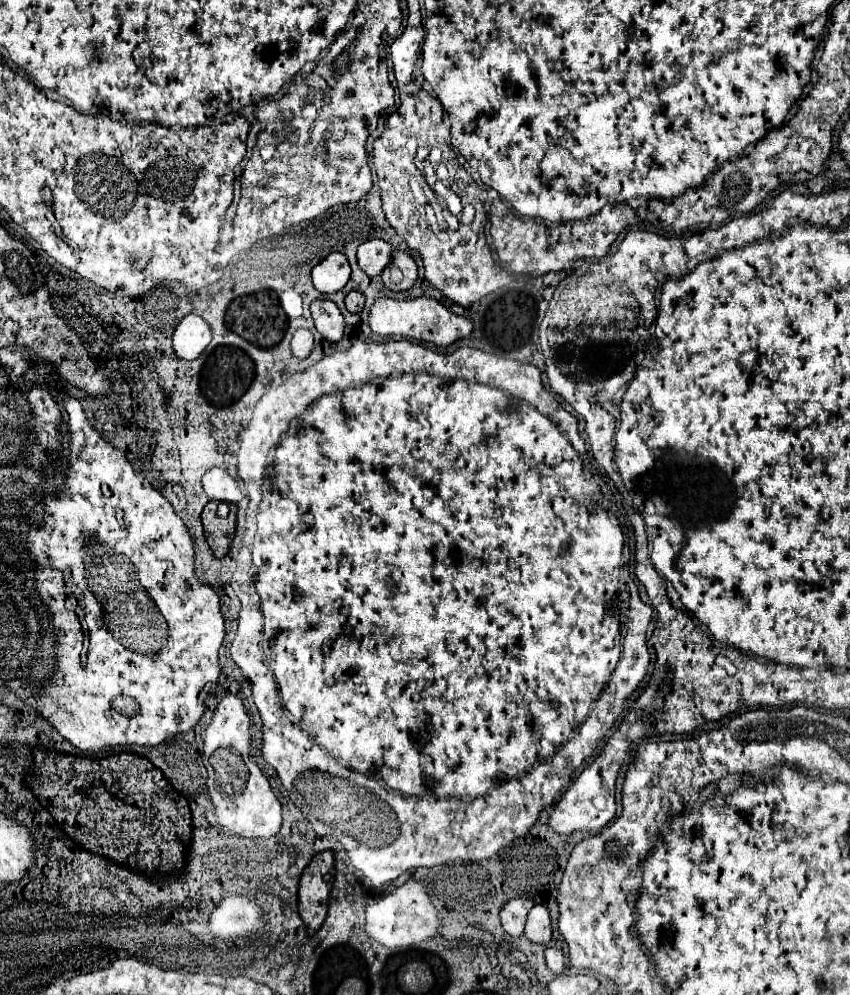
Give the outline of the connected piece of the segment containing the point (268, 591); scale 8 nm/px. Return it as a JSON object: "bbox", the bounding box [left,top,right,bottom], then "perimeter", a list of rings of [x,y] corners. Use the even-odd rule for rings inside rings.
{"bbox":[217,325,657,889],"perimeter":[[[538,325],[538,343],[537,343],[537,345],[534,345],[534,349],[532,349],[532,361],[538,361],[538,363],[536,363],[536,365],[534,365],[534,363],[530,363],[530,361],[518,361],[518,359],[512,359],[512,357],[500,357],[500,355],[492,355],[492,353],[484,353],[484,351],[480,351],[480,349],[472,349],[472,347],[460,347],[460,349],[456,349],[456,351],[454,351],[454,353],[440,353],[440,351],[432,351],[432,349],[426,349],[426,347],[422,347],[422,345],[416,345],[416,343],[410,343],[410,341],[384,341],[384,343],[368,343],[368,342],[366,342],[366,341],[363,341],[363,340],[360,340],[360,339],[358,339],[358,340],[356,340],[356,341],[355,341],[355,342],[354,342],[354,343],[353,343],[353,344],[352,344],[352,346],[351,346],[351,347],[350,347],[350,349],[346,349],[346,351],[336,351],[336,353],[332,353],[332,355],[324,355],[324,357],[322,357],[322,361],[318,361],[318,363],[314,363],[314,365],[312,365],[312,367],[308,367],[308,369],[306,369],[306,371],[302,371],[302,373],[294,373],[294,375],[292,375],[292,377],[290,377],[290,379],[286,379],[286,381],[284,381],[284,383],[282,383],[282,385],[280,385],[280,387],[276,387],[276,389],[270,389],[270,391],[268,391],[268,393],[266,393],[266,395],[264,395],[264,397],[262,397],[262,399],[260,399],[260,401],[258,401],[258,405],[256,405],[256,409],[254,409],[254,415],[252,415],[252,421],[250,421],[250,425],[248,425],[248,429],[246,429],[246,431],[244,431],[244,433],[242,433],[242,441],[240,441],[240,443],[242,443],[242,445],[240,445],[240,447],[238,447],[238,455],[236,455],[236,463],[230,463],[230,465],[224,465],[224,467],[220,467],[220,465],[217,465],[217,467],[218,467],[218,468],[222,468],[222,469],[224,469],[224,470],[225,470],[225,471],[226,471],[226,473],[228,473],[228,475],[230,475],[230,477],[234,477],[234,480],[235,480],[235,481],[236,481],[236,482],[237,482],[237,480],[236,480],[236,478],[238,478],[238,477],[240,477],[240,481],[242,481],[242,483],[244,483],[244,487],[246,487],[246,491],[248,491],[248,497],[250,497],[250,505],[248,505],[248,523],[252,523],[252,519],[254,519],[254,517],[256,517],[256,519],[258,519],[258,531],[256,531],[256,541],[254,541],[254,545],[252,545],[252,561],[254,561],[254,569],[256,569],[256,577],[252,577],[252,563],[246,563],[246,561],[240,561],[240,565],[238,565],[238,569],[236,569],[236,571],[234,571],[234,575],[232,575],[232,579],[230,579],[230,585],[232,585],[232,589],[234,589],[234,591],[236,591],[236,595],[238,595],[238,597],[240,597],[240,603],[242,603],[242,607],[240,607],[240,617],[238,617],[238,631],[236,631],[236,637],[234,637],[234,641],[232,641],[232,647],[230,647],[230,655],[232,655],[232,659],[234,659],[234,663],[236,663],[236,665],[238,665],[238,667],[240,667],[240,671],[242,671],[242,675],[244,675],[244,677],[246,677],[246,679],[248,679],[248,681],[250,681],[250,685],[252,685],[252,697],[254,697],[254,703],[256,703],[256,707],[258,707],[258,713],[260,713],[260,717],[262,717],[262,757],[264,757],[264,761],[266,761],[266,763],[268,763],[268,765],[272,765],[272,767],[274,767],[274,769],[276,769],[276,771],[275,771],[275,770],[271,770],[271,771],[272,771],[272,773],[269,773],[269,772],[268,772],[268,773],[266,773],[266,774],[267,774],[267,776],[275,776],[275,777],[273,777],[273,779],[276,779],[276,777],[277,777],[277,778],[279,778],[279,777],[280,777],[280,778],[279,778],[279,779],[278,779],[278,780],[277,780],[277,781],[275,781],[275,783],[273,783],[273,786],[280,786],[280,784],[281,784],[281,786],[282,786],[282,787],[284,787],[284,789],[286,789],[286,791],[288,791],[288,797],[290,797],[290,801],[292,801],[292,803],[296,803],[296,807],[298,807],[298,809],[300,809],[300,811],[302,811],[302,813],[304,813],[304,817],[306,817],[306,819],[308,819],[308,821],[310,821],[310,823],[312,823],[312,825],[314,825],[314,817],[316,817],[316,813],[318,813],[318,827],[316,827],[316,831],[318,831],[318,833],[320,833],[320,835],[328,835],[328,837],[332,837],[332,839],[336,839],[336,841],[338,841],[338,843],[340,843],[340,845],[342,845],[342,849],[344,849],[344,851],[346,851],[346,855],[348,855],[348,857],[350,857],[350,861],[352,861],[352,865],[354,865],[354,867],[356,867],[356,869],[358,869],[358,871],[362,871],[362,873],[364,873],[364,875],[366,875],[366,877],[368,877],[368,879],[370,879],[370,881],[372,881],[372,885],[374,885],[374,887],[376,887],[376,889],[378,889],[378,887],[382,887],[382,885],[384,885],[384,883],[390,883],[390,881],[394,881],[394,879],[396,879],[396,877],[398,877],[398,875],[402,875],[402,873],[406,873],[406,871],[410,871],[410,869],[416,869],[416,867],[434,867],[434,865],[440,865],[440,863],[448,863],[448,861],[454,861],[454,859],[464,859],[464,861],[480,861],[480,859],[486,859],[486,857],[492,857],[492,855],[494,855],[494,853],[496,853],[496,851],[498,851],[498,849],[500,849],[500,847],[504,847],[504,845],[508,845],[508,843],[512,843],[512,841],[514,841],[514,839],[518,839],[518,837],[522,837],[522,835],[526,835],[526,833],[528,833],[528,831],[530,831],[530,827],[532,827],[532,825],[534,825],[534,821],[536,821],[536,819],[538,819],[538,813],[540,813],[540,811],[542,811],[542,809],[544,809],[544,807],[548,807],[548,805],[552,805],[552,803],[554,803],[554,799],[556,799],[556,795],[558,795],[558,793],[560,793],[560,791],[562,791],[562,789],[564,789],[564,787],[566,787],[566,785],[568,785],[568,783],[570,783],[570,779],[571,779],[571,780],[574,780],[574,779],[575,779],[575,778],[577,778],[577,777],[574,777],[574,776],[573,776],[573,774],[572,774],[572,773],[574,773],[574,771],[576,771],[576,769],[578,769],[578,767],[580,767],[580,765],[582,765],[582,763],[584,763],[584,761],[586,761],[586,759],[588,759],[588,757],[590,757],[590,755],[592,755],[592,753],[594,753],[594,754],[593,754],[593,755],[592,755],[592,759],[593,759],[593,758],[595,758],[595,757],[597,757],[597,756],[598,756],[598,753],[599,753],[599,752],[598,752],[598,750],[596,750],[596,747],[598,747],[598,743],[600,743],[600,741],[602,741],[602,737],[604,737],[604,735],[606,735],[606,731],[608,731],[608,729],[609,729],[609,731],[608,731],[608,732],[607,732],[607,735],[606,735],[606,736],[605,736],[605,737],[609,737],[609,732],[612,732],[612,733],[613,733],[613,732],[614,732],[614,731],[615,731],[615,730],[616,730],[616,729],[618,729],[618,727],[619,727],[619,726],[620,726],[620,724],[621,724],[621,723],[622,723],[622,721],[623,721],[623,719],[624,719],[624,717],[625,717],[625,715],[626,715],[626,713],[627,713],[627,712],[628,712],[628,709],[629,709],[629,708],[630,708],[630,705],[632,705],[632,703],[634,703],[634,701],[635,701],[635,700],[636,700],[636,699],[637,699],[637,698],[638,698],[638,697],[639,697],[639,696],[640,696],[640,695],[641,695],[641,693],[642,693],[642,691],[643,691],[643,690],[644,690],[644,687],[645,687],[645,686],[646,686],[646,685],[647,685],[647,683],[646,683],[646,682],[645,682],[645,683],[644,683],[644,682],[643,682],[643,684],[641,684],[641,685],[640,685],[640,687],[639,687],[639,689],[637,689],[637,690],[636,690],[636,687],[638,687],[638,683],[640,683],[640,681],[642,681],[642,679],[644,679],[644,675],[646,675],[646,671],[648,671],[648,674],[649,674],[649,675],[650,675],[650,674],[651,674],[651,673],[653,673],[653,671],[654,671],[654,665],[655,665],[655,662],[656,662],[656,652],[655,652],[655,649],[654,649],[654,647],[653,647],[653,645],[652,645],[652,644],[651,644],[651,643],[650,643],[650,642],[649,642],[649,639],[650,639],[650,637],[651,637],[651,636],[652,636],[652,634],[653,634],[653,631],[654,631],[654,629],[655,629],[655,627],[656,627],[656,621],[657,621],[657,615],[656,615],[656,613],[654,613],[654,614],[653,614],[653,617],[652,617],[652,607],[648,607],[648,605],[646,605],[646,603],[642,603],[642,600],[643,600],[643,601],[644,601],[644,602],[647,602],[647,600],[648,600],[648,599],[647,599],[647,598],[648,598],[648,596],[647,596],[647,593],[646,593],[646,589],[645,589],[645,587],[644,587],[644,586],[643,586],[643,585],[642,585],[642,583],[640,583],[640,581],[639,581],[639,580],[638,580],[638,579],[637,579],[637,578],[636,578],[636,576],[635,576],[635,574],[634,574],[634,569],[635,569],[635,561],[634,561],[634,560],[632,560],[632,563],[630,563],[630,562],[629,562],[629,565],[630,565],[630,572],[629,572],[629,570],[628,570],[628,567],[620,567],[620,565],[622,565],[622,547],[624,547],[624,535],[622,535],[622,529],[620,529],[620,523],[618,523],[618,519],[617,519],[617,518],[616,518],[616,517],[610,517],[610,516],[606,516],[606,515],[607,515],[607,511],[606,511],[606,510],[605,510],[605,509],[604,509],[604,508],[603,508],[603,506],[602,506],[602,505],[600,505],[600,501],[602,501],[602,493],[600,493],[600,485],[598,485],[598,483],[596,483],[596,479],[594,479],[594,475],[592,475],[592,473],[590,473],[590,471],[586,471],[586,469],[584,469],[584,465],[582,465],[582,459],[580,459],[580,455],[582,455],[582,457],[586,457],[586,447],[584,447],[584,441],[582,441],[582,439],[580,439],[580,435],[578,435],[578,427],[576,427],[576,419],[574,419],[574,415],[570,415],[570,413],[568,413],[568,411],[566,411],[566,409],[564,409],[564,407],[562,407],[562,405],[560,405],[560,403],[558,403],[558,401],[556,401],[556,397],[554,397],[554,395],[552,395],[552,393],[550,393],[550,391],[548,391],[548,389],[546,389],[546,387],[544,387],[544,385],[542,385],[542,380],[541,380],[541,371],[542,371],[542,372],[543,372],[543,371],[545,371],[545,362],[546,362],[546,359],[545,359],[545,357],[544,357],[544,355],[543,355],[543,351],[542,351],[542,347],[541,347],[541,345],[540,345],[540,337],[539,337],[539,326],[540,326],[540,325]],[[266,468],[268,468],[268,469],[270,469],[270,473],[265,473],[265,475],[264,475],[264,469],[266,469]],[[264,476],[266,476],[266,479],[268,479],[268,481],[270,481],[270,485],[268,485],[268,487],[266,487],[266,489],[264,489],[264,491],[262,491],[262,503],[260,503],[260,491],[258,491],[258,485],[260,485],[260,481],[262,481],[262,479],[264,479]],[[402,635],[404,635],[404,637],[406,637],[406,639],[412,639],[412,651],[416,651],[416,659],[420,659],[420,663],[410,663],[410,661],[406,661],[406,659],[402,659],[402,639],[404,639],[404,637],[402,637]],[[494,669],[500,669],[500,673],[502,673],[502,677],[496,677],[496,679],[494,679],[494,677],[492,677],[492,671],[494,671]],[[366,775],[374,775],[374,779],[380,779],[380,781],[382,781],[382,783],[384,783],[384,785],[386,785],[386,787],[384,787],[384,799],[386,799],[386,807],[384,807],[384,809],[382,809],[382,785],[380,785],[380,783],[378,783],[378,781],[374,781],[374,779],[370,779],[370,777],[366,777]]]}

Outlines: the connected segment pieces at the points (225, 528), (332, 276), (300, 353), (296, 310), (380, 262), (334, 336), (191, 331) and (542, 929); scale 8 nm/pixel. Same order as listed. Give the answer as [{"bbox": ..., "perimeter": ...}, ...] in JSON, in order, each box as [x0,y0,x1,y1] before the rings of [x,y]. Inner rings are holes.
[{"bbox":[202,501,236,559],"perimeter":[[[210,501],[202,511],[202,525],[204,525],[204,537],[214,553],[216,559],[222,559],[230,551],[230,543],[234,539],[236,531],[236,505],[230,507],[230,515],[220,519],[216,517],[216,501]]]},{"bbox":[312,253,350,293],"perimeter":[[[330,253],[324,261],[320,261],[312,269],[312,281],[314,287],[320,293],[336,293],[340,291],[350,279],[350,265],[344,253]]]},{"bbox":[292,329,314,359],"perimeter":[[[298,329],[292,337],[292,353],[300,359],[308,357],[310,351],[312,351],[312,345],[314,345],[314,337],[308,329]]]},{"bbox":[280,291,302,317],"perimeter":[[[284,291],[280,295],[280,303],[288,317],[302,317],[302,297],[296,291]]]},{"bbox":[358,239,392,277],"perimeter":[[[370,239],[364,241],[358,247],[358,265],[368,277],[380,275],[380,271],[390,263],[392,259],[392,249],[386,241],[382,239]]]},{"bbox":[310,299,344,341],"perimeter":[[[320,299],[310,305],[310,313],[314,319],[314,327],[328,341],[340,341],[344,335],[344,317],[334,301]]]},{"bbox":[172,315,210,361],"perimeter":[[[186,315],[174,329],[172,335],[172,347],[180,359],[192,361],[200,357],[200,353],[210,343],[210,327],[208,323],[198,315]]]},{"bbox":[524,905,552,945],"perimeter":[[[534,905],[528,913],[528,921],[526,921],[526,929],[524,929],[524,937],[532,943],[540,943],[540,945],[548,945],[552,939],[552,921],[550,921],[550,913],[544,905]]]}]

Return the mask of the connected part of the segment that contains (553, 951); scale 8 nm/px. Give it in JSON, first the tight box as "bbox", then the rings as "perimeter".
{"bbox":[544,947,564,975],"perimeter":[[[546,947],[544,951],[544,959],[546,959],[546,965],[548,969],[554,973],[554,975],[560,975],[564,971],[564,955],[558,947]]]}

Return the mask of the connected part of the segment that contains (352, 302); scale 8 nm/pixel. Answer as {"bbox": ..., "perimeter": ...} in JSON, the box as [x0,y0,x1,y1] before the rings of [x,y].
{"bbox":[346,291,364,313],"perimeter":[[[350,291],[350,295],[346,297],[346,309],[350,313],[360,313],[364,307],[364,295],[360,291]]]}

